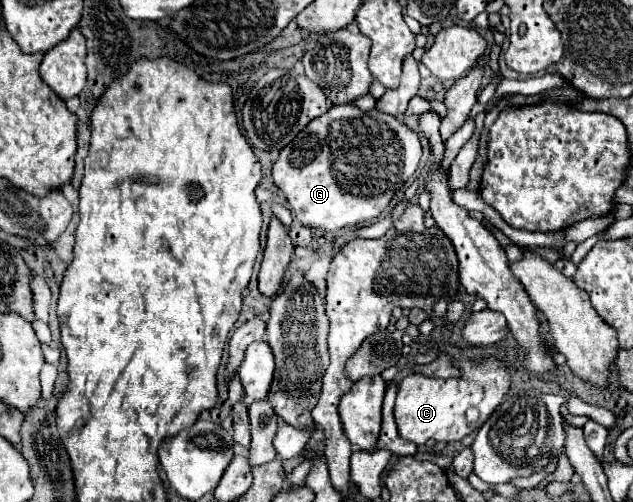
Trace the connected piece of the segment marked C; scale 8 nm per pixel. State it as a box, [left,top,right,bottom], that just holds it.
[394,358,510,446]

